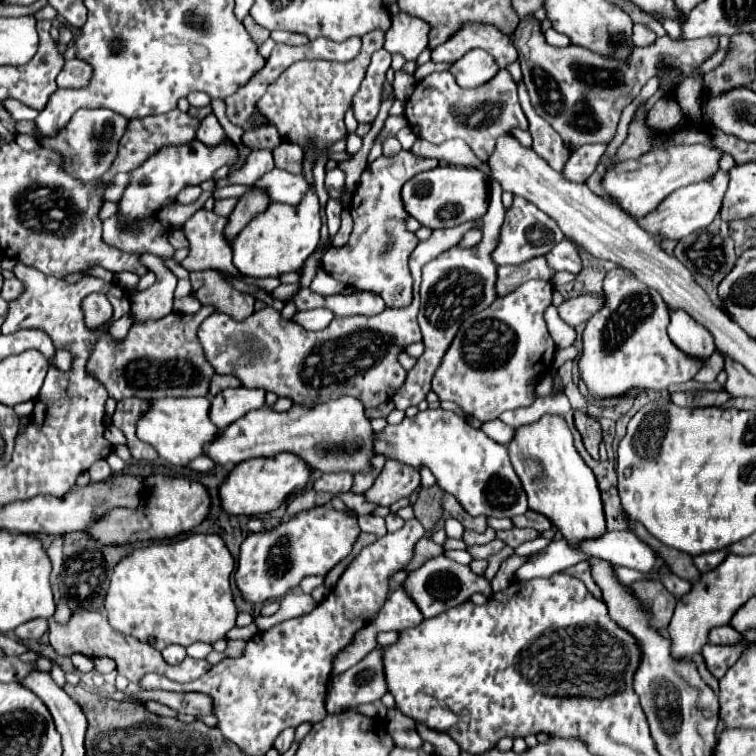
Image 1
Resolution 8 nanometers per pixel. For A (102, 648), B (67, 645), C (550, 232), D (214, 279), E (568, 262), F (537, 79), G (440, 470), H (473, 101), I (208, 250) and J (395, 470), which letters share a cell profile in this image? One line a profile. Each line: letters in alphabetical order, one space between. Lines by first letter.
A B
C
D
E
F
G
H
I
J

